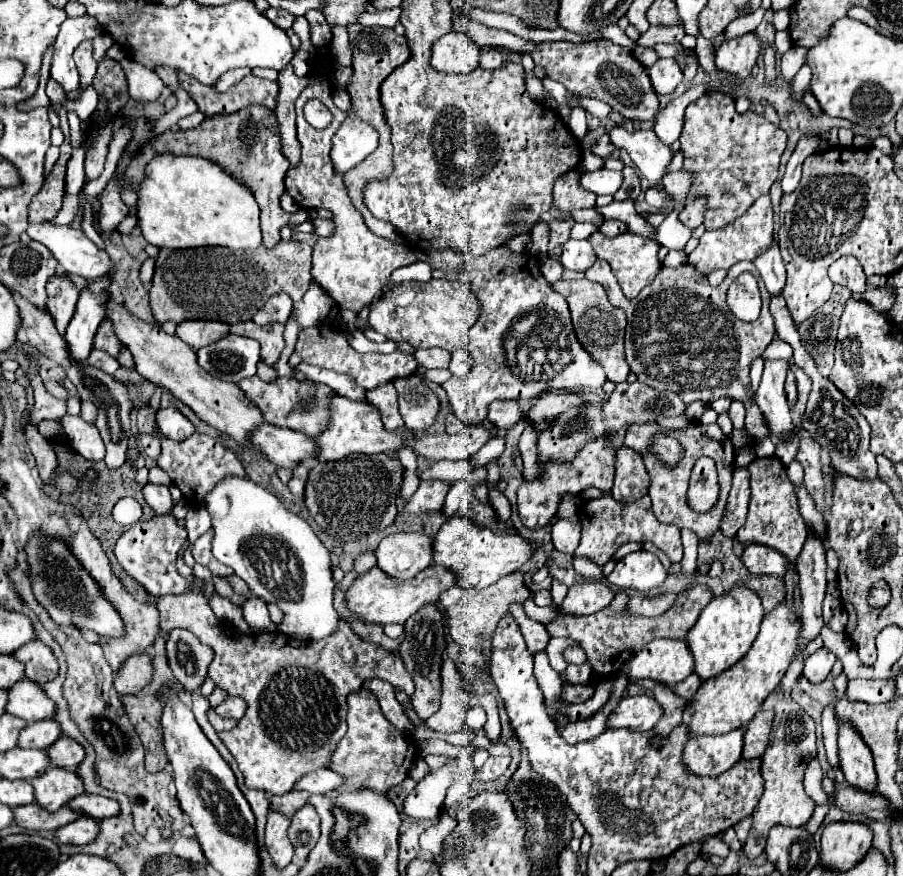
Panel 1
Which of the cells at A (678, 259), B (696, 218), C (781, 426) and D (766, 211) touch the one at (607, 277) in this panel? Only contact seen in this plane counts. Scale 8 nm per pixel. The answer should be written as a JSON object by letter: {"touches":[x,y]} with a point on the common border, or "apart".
{"A":{"touches":[674,267]},"B":"apart","C":{"touches":[764,418]},"D":{"touches":[696,269]}}

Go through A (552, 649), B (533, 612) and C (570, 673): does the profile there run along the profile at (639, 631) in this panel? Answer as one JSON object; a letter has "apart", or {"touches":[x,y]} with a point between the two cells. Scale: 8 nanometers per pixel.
{"A":{"touches":[566,637]},"B":{"touches":[552,619]},"C":{"touches":[591,670]}}

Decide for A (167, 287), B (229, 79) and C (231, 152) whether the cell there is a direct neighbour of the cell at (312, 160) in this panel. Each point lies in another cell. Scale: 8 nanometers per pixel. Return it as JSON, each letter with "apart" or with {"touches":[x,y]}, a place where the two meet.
{"A":{"touches":[311,266]},"B":"apart","C":{"touches":[284,178]}}

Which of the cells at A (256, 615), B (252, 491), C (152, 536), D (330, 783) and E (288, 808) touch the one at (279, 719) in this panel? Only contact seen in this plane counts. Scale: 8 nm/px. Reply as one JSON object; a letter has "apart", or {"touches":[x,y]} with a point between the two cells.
{"A":{"touches":[263,632]},"B":{"touches":[309,639]},"C":{"touches":[175,594]},"D":{"touches":[304,774]},"E":{"touches":[280,794]}}

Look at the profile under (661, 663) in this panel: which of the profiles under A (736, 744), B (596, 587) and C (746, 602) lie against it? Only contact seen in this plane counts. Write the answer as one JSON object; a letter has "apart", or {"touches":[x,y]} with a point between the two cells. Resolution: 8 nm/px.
{"A":"apart","B":"apart","C":{"touches":[689,654]}}

